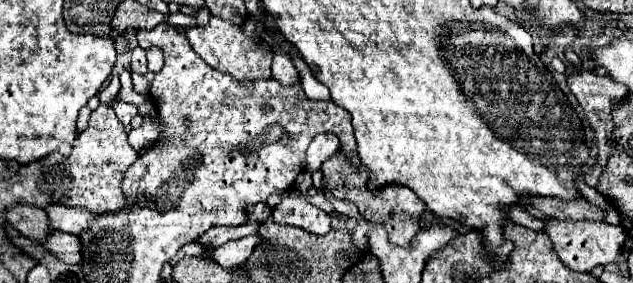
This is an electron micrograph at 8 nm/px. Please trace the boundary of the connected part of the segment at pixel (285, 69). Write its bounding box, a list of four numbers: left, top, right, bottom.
[271,53,299,85]

